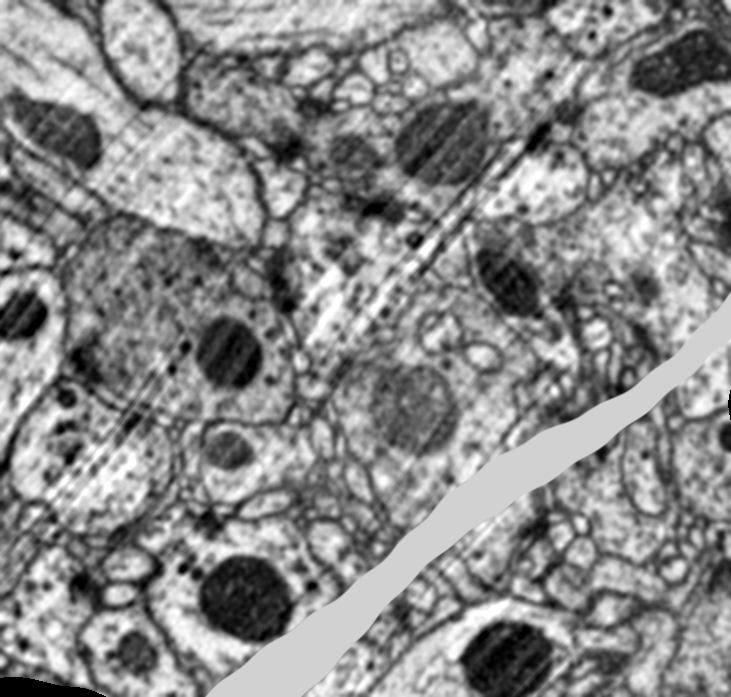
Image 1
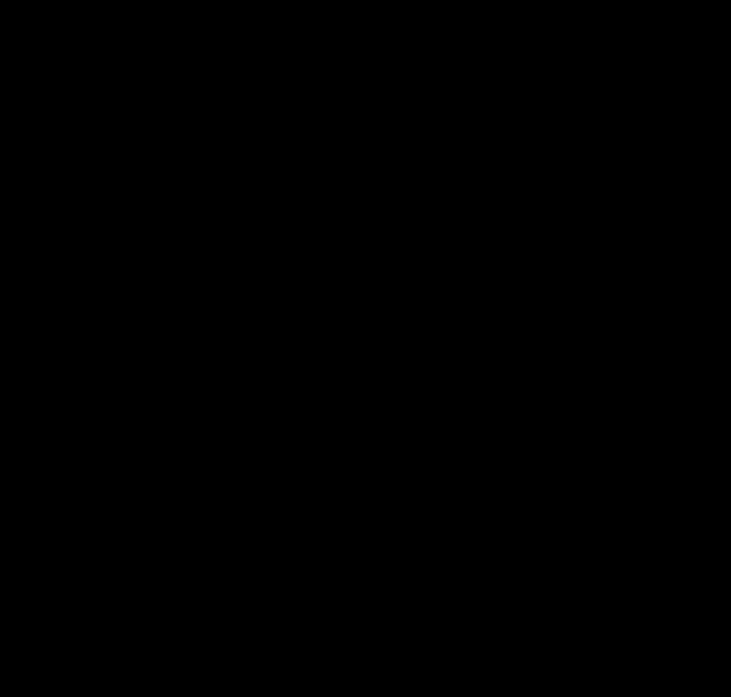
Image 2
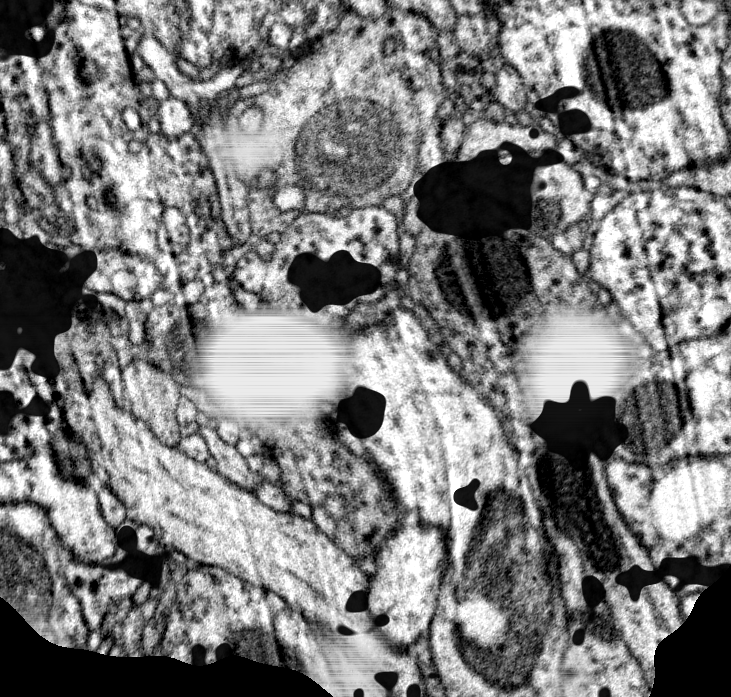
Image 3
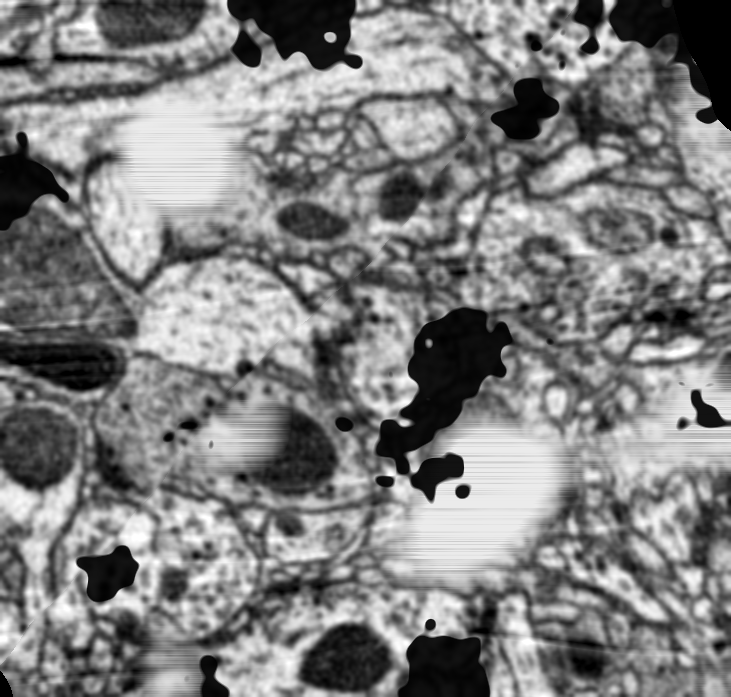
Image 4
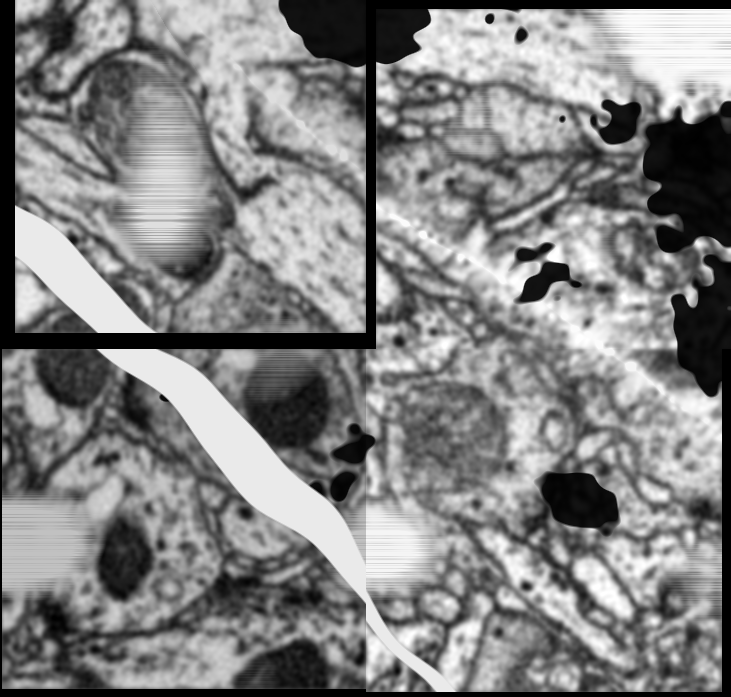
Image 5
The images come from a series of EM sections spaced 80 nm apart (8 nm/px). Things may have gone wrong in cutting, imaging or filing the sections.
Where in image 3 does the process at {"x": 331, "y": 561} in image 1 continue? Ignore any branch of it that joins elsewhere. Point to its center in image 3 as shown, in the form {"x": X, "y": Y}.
{"x": 510, "y": 92}

